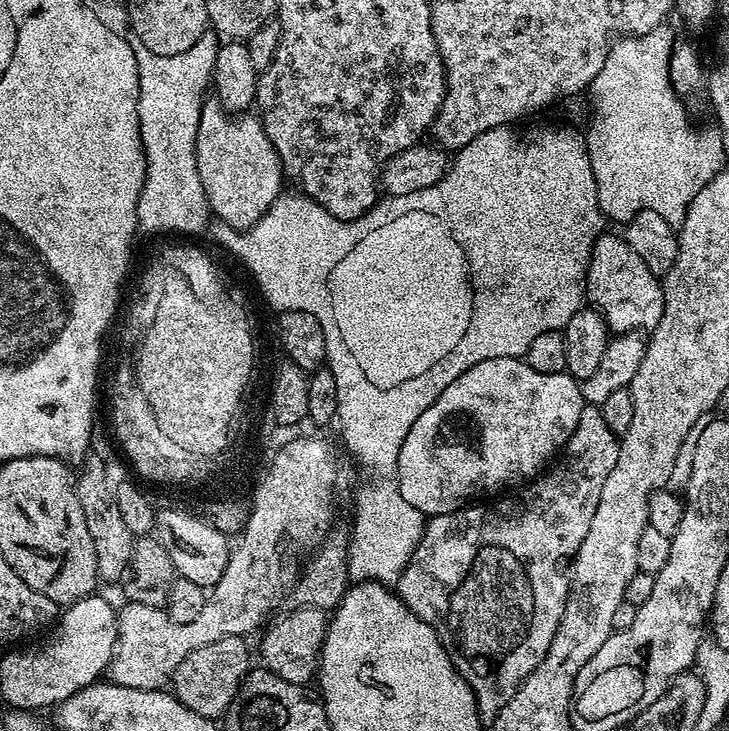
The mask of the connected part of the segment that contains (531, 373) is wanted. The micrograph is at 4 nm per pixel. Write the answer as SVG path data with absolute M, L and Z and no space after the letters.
M514 356L490 358L486 362L478 362L478 366L470 366L470 370L466 370L466 374L462 374L454 382L450 382L450 386L446 386L446 390L442 390L442 394L422 413L418 422L414 422L414 426L410 426L410 434L406 434L406 442L402 442L402 450L398 454L398 466L396 467L395 481L396 485L400 487L402 498L406 498L406 502L410 502L410 506L414 506L414 510L423 512L425 517L431 518L463 508L469 502L475 501L472 499L482 495L483 492L496 492L499 488L512 488L515 484L522 483L523 480L531 481L533 478L539 477L545 465L563 449L574 434L574 428L578 424L579 415L582 414L585 405L581 385L573 376L568 375L567 371L542 374L530 367L523 359Z

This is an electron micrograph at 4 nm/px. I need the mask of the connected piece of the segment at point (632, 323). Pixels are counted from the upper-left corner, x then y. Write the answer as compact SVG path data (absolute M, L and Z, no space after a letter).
M601 234L596 239L596 245L592 247L592 257L588 260L588 275L586 277L586 300L591 307L603 316L604 321L608 323L609 333L643 333L645 330L651 330L658 326L658 322L664 313L664 286L658 279L658 276L651 272L649 266L646 266L642 258L638 257L638 262L632 260L628 262L628 252L631 250L628 241L623 235L608 236Z

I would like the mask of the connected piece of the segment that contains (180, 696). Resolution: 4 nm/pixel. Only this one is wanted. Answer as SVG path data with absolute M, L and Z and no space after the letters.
M244 636L224 637L212 645L204 645L191 652L170 677L176 699L192 712L223 713L232 703L240 690L240 685L244 683L250 672L248 648L244 642L246 642Z

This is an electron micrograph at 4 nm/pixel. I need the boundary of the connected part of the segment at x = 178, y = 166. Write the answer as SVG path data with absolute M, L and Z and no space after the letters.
M137 36L127 37L138 62L138 118L144 143L144 188L136 207L136 223L143 232L200 232L208 224L210 209L196 165L195 142L200 110L216 65L217 41L205 38L190 50L173 56L154 54Z

